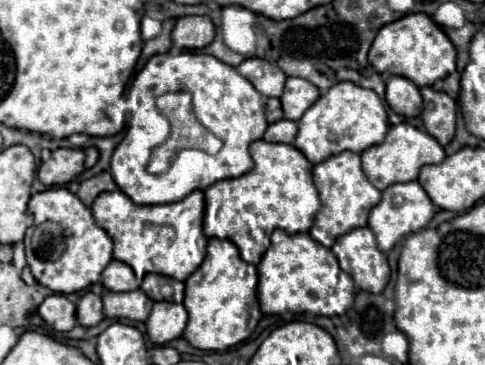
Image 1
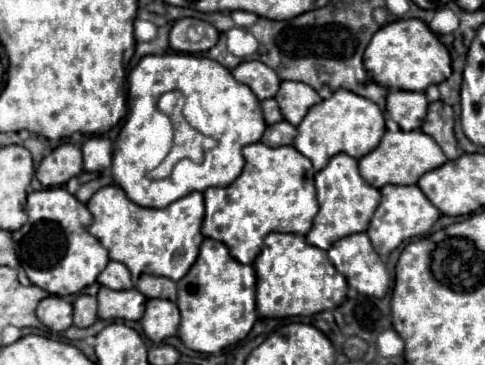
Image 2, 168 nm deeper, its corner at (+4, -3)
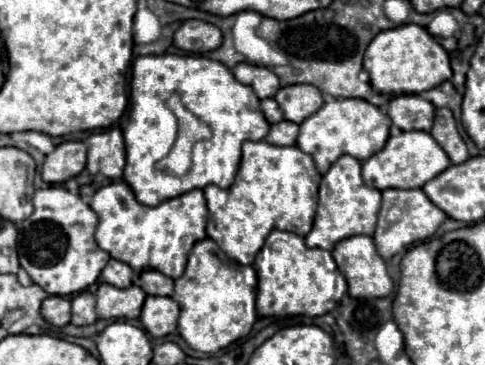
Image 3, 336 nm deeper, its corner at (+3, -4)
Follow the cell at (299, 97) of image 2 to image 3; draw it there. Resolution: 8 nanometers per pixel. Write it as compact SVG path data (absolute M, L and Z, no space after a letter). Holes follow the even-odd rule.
M294 84L294 86L284 86L276 92L274 100L284 112L284 118L290 122L304 122L308 116L312 116L322 104L322 92L316 86L310 84Z

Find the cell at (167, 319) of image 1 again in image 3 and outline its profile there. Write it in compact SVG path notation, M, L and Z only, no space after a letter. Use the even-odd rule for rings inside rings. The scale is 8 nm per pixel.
M148 296L140 314L140 322L152 338L162 338L176 330L180 306L172 298Z

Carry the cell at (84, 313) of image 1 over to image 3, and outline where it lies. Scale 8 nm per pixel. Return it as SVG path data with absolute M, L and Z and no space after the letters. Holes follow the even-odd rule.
M80 292L72 298L72 324L88 326L98 320L96 316L96 296L90 292Z

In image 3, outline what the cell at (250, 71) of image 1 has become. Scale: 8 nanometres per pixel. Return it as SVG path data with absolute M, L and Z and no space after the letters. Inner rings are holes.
M242 62L238 64L232 74L236 76L236 80L240 80L242 84L246 86L252 86L256 96L260 100L264 98L272 98L278 88L280 88L280 82L278 82L278 76L266 68L266 66L256 66L256 64L248 64L248 62Z

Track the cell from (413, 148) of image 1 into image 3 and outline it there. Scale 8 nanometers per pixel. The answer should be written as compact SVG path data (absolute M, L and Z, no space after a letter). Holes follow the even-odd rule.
M400 132L390 136L380 152L376 152L372 158L362 162L362 178L368 186L374 186L378 190L422 188L428 180L438 176L448 166L450 166L450 158L428 132Z

